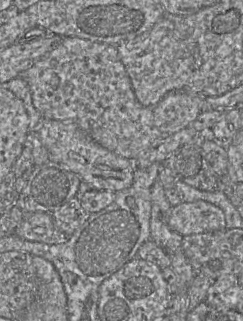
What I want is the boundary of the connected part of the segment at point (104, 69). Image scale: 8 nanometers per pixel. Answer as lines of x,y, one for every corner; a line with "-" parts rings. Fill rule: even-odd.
63,37
51,52
22,72
19,77
28,83
33,105
44,120
73,122
95,142
116,155
133,161
163,136
154,124
153,108
143,106
137,100
115,45
78,37

